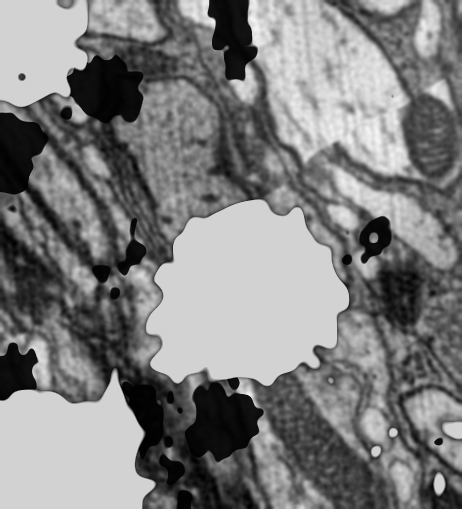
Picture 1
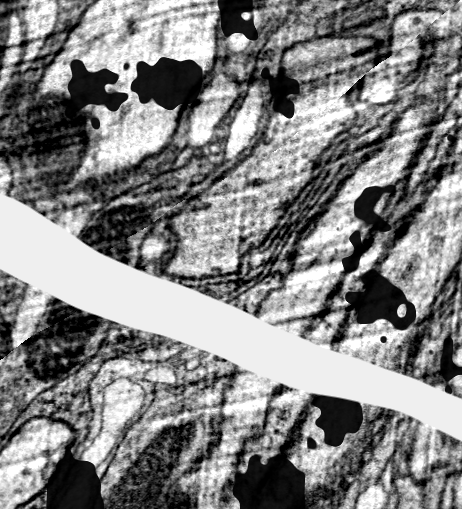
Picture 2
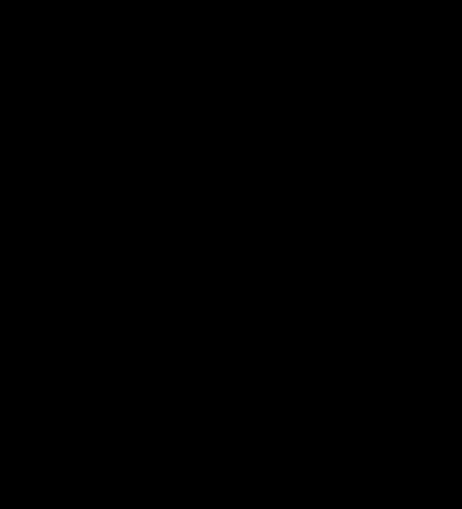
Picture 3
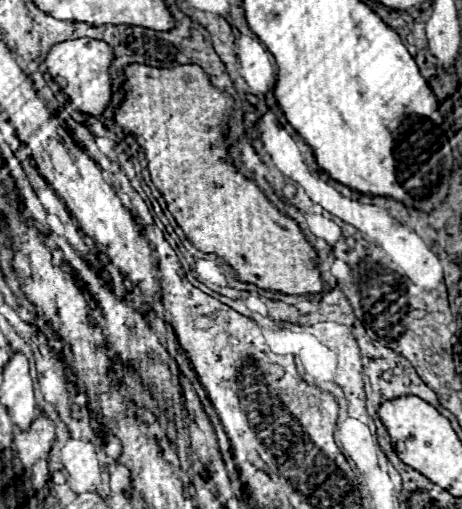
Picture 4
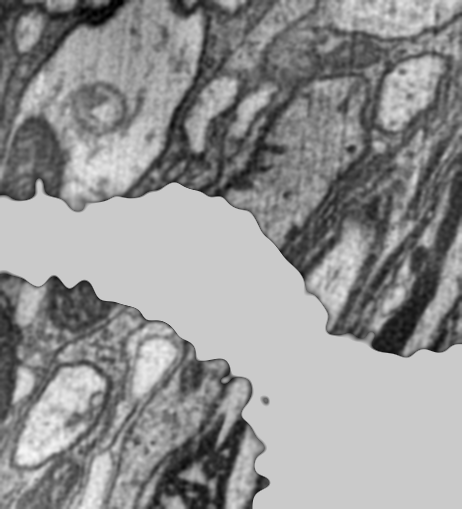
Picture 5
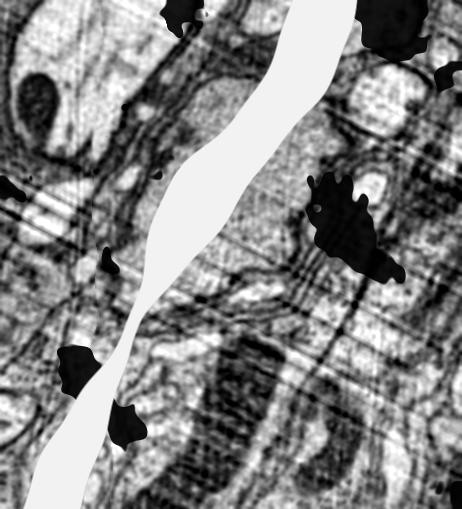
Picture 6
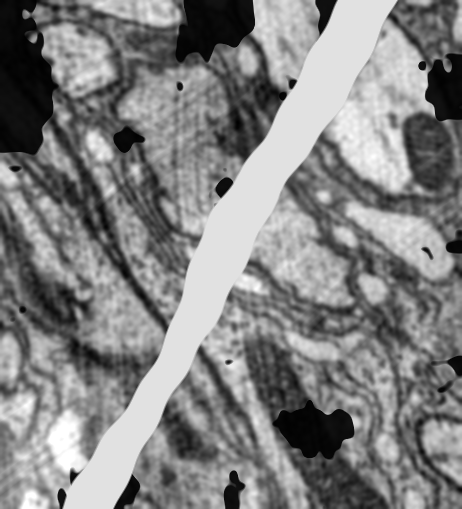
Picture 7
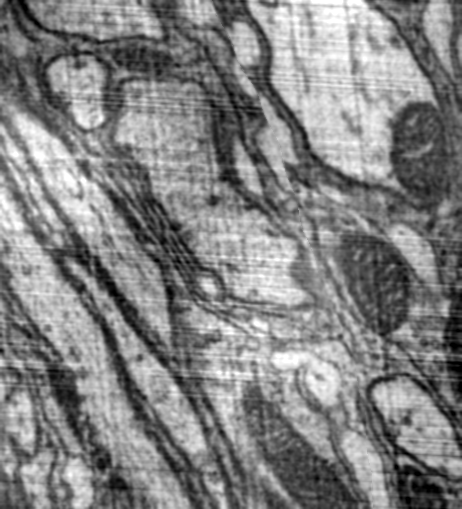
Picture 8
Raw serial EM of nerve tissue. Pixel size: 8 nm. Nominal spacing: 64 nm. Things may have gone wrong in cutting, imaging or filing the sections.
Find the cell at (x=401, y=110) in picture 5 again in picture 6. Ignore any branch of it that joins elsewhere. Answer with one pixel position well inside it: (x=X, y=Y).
(x=380, y=100)

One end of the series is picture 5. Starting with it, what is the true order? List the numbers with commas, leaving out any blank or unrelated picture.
5, 2, 8, 4, 1, 7, 6

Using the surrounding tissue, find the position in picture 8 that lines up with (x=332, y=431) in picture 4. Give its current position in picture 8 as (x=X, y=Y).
(x=336, y=446)

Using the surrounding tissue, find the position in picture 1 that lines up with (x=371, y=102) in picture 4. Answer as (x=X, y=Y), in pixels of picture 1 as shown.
(x=354, y=114)

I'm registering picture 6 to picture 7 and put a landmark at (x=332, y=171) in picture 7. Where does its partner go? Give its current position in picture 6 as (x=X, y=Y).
(x=122, y=164)

